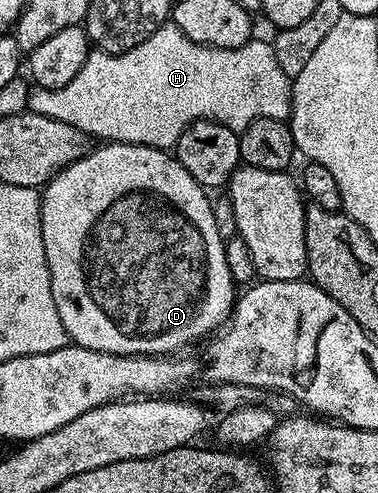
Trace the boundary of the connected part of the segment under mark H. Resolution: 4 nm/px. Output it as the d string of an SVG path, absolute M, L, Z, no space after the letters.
M164 25L130 52L108 55L101 50L90 50L83 69L59 89L30 86L29 110L65 121L97 141L173 149L180 135L198 119L213 120L238 133L259 118L288 120L293 110L293 85L279 67L272 42L264 43L260 37L254 37L235 49L204 47L177 27Z

